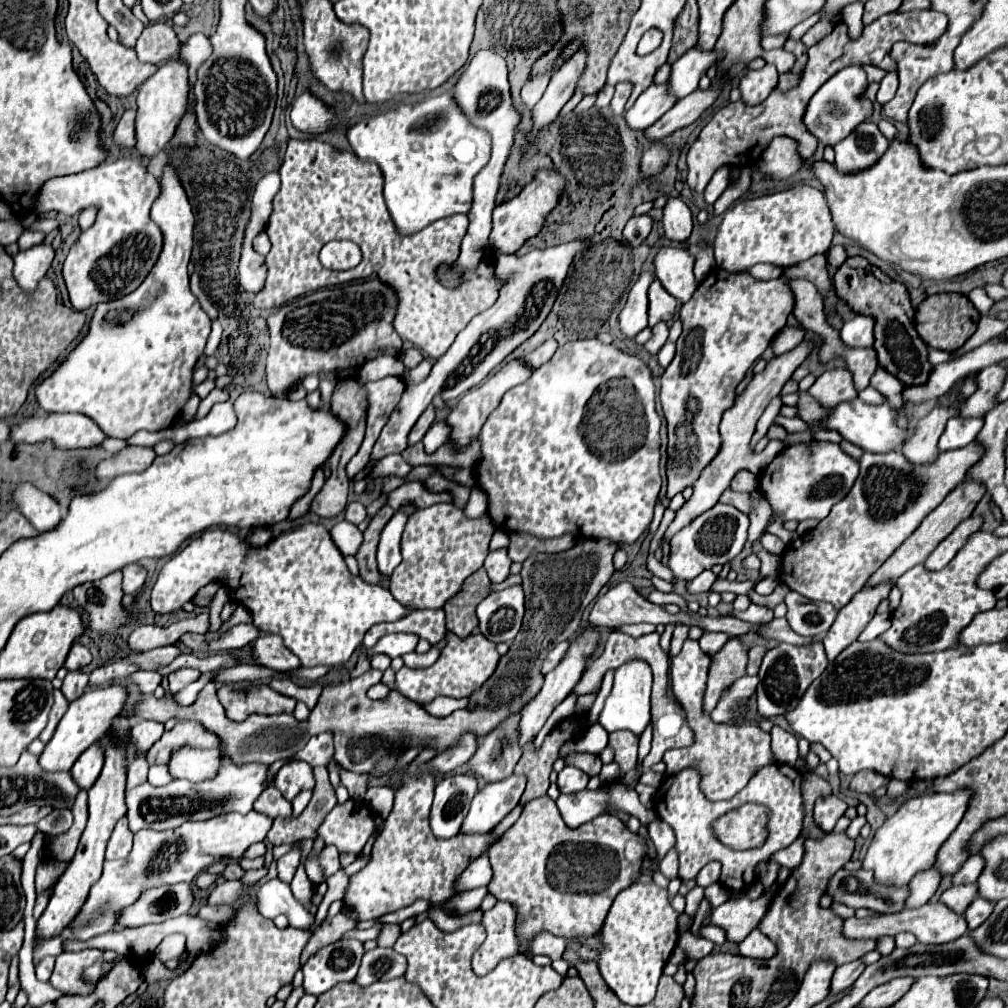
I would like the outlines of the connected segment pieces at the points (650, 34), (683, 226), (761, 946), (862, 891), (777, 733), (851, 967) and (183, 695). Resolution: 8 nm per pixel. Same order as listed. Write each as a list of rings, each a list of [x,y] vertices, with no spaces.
[[[648,29],[638,45],[638,55],[646,55],[650,51],[654,51],[658,47],[658,43],[662,43],[662,33],[658,29]]]
[[[668,197],[662,217],[664,233],[670,241],[686,241],[692,233],[692,213],[680,197]]]
[[[754,929],[744,941],[738,943],[738,947],[740,947],[740,955],[754,959],[768,959],[776,953],[776,947],[770,943],[766,935],[760,933],[760,929]]]
[[[838,869],[830,879],[826,887],[826,895],[832,897],[832,901],[844,903],[848,907],[860,909],[868,907],[880,913],[896,913],[904,909],[904,899],[908,895],[908,887],[892,889],[874,883],[874,877],[870,871],[848,871]]]
[[[776,725],[772,727],[770,735],[772,735],[772,753],[776,761],[794,767],[798,761],[798,739]]]
[[[852,961],[852,963],[836,967],[834,977],[832,977],[832,985],[830,985],[830,995],[838,995],[838,993],[846,991],[848,987],[852,987],[852,983],[862,975],[862,971],[864,971],[862,961]]]
[[[204,673],[198,681],[194,681],[194,683],[190,683],[188,687],[184,687],[182,691],[178,691],[176,693],[176,701],[178,703],[182,703],[182,705],[190,705],[194,699],[196,699],[196,695],[198,695],[198,691],[210,681],[214,677],[214,673]]]

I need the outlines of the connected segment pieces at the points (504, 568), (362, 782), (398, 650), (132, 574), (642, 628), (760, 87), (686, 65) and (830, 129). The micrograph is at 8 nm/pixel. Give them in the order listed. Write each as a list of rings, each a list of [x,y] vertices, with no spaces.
[[[496,549],[496,551],[490,551],[486,561],[484,561],[484,567],[488,571],[488,577],[492,583],[500,583],[508,577],[510,573],[510,557],[508,557],[508,549]]]
[[[336,763],[336,767],[338,767],[338,773],[340,773],[340,781],[348,789],[350,797],[354,801],[362,801],[364,799],[364,793],[366,793],[366,787],[368,787],[368,777],[366,775],[356,775],[356,773],[350,773],[350,771],[344,771],[344,769],[340,769],[338,763]]]
[[[390,633],[384,635],[374,649],[366,649],[366,653],[372,657],[376,653],[386,653],[388,657],[400,657],[404,653],[410,653],[416,649],[420,637],[416,633]]]
[[[136,563],[134,565],[126,565],[122,569],[122,573],[124,573],[124,583],[122,583],[124,593],[136,593],[144,585],[146,575],[148,575],[148,571],[142,565],[136,565]]]
[[[642,623],[642,625],[622,625],[618,629],[624,631],[624,633],[628,633],[628,635],[632,635],[632,637],[640,637],[640,635],[646,635],[646,633],[656,631],[656,627],[654,625],[648,625],[648,623]]]
[[[766,65],[758,71],[746,71],[740,79],[740,95],[746,105],[758,105],[766,99],[778,85],[778,69],[774,65]]]
[[[692,47],[686,55],[682,55],[676,63],[672,63],[670,79],[668,79],[668,93],[678,101],[698,89],[700,77],[716,65],[718,57],[722,53],[718,51],[700,51],[698,47]]]
[[[852,65],[842,71],[838,71],[834,77],[830,77],[810,99],[804,115],[806,127],[824,143],[824,145],[836,145],[840,139],[844,139],[850,131],[854,131],[856,125],[866,121],[872,115],[872,103],[866,97],[860,97],[866,89],[866,73],[862,67]]]

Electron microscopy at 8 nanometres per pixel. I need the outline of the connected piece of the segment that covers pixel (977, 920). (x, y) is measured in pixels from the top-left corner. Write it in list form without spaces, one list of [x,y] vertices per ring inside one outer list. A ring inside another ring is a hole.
[[[976,897],[976,901],[970,903],[970,907],[964,913],[964,917],[968,921],[968,929],[976,929],[982,921],[986,921],[992,907],[994,907],[994,903],[990,903],[990,901],[982,899],[982,897]]]

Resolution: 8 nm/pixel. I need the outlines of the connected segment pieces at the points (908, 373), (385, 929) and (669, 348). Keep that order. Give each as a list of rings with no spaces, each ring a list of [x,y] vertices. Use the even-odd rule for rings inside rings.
[[[854,257],[838,267],[834,275],[834,289],[836,295],[842,301],[846,301],[854,313],[868,315],[874,319],[874,339],[876,339],[874,349],[878,353],[878,363],[888,373],[898,377],[906,387],[926,383],[932,371],[932,365],[926,363],[928,347],[914,329],[914,309],[910,305],[910,297],[904,285],[892,281],[878,267],[872,267],[866,259]],[[862,269],[866,273],[860,273]]]
[[[382,923],[382,929],[380,929],[380,935],[378,935],[378,945],[380,947],[392,947],[396,937],[402,933],[400,925],[390,925],[390,923]]]
[[[666,341],[666,345],[658,351],[658,363],[660,367],[668,367],[670,361],[674,359],[674,351],[676,351],[676,345],[672,341]]]

